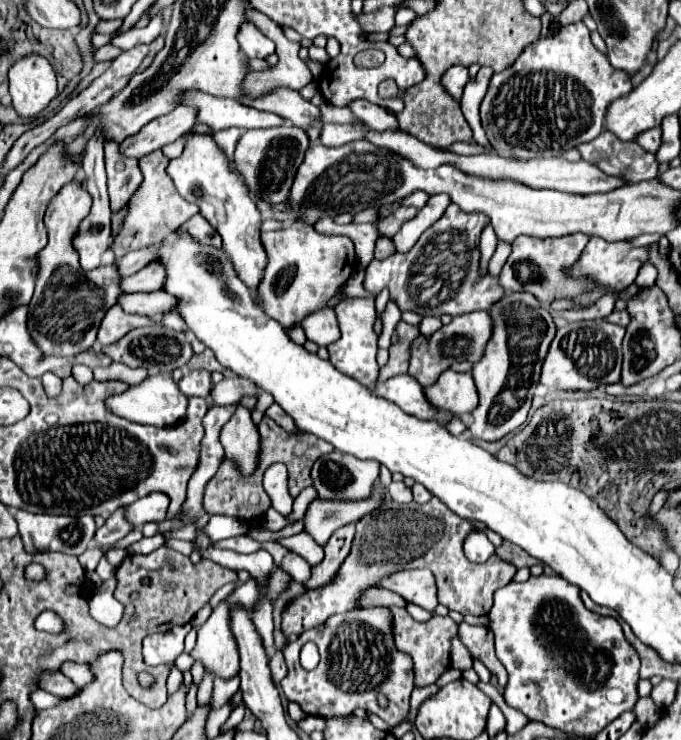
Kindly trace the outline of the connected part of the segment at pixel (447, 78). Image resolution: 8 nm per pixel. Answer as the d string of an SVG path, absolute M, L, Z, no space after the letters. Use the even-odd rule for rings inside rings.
M458 65L458 67L448 69L448 71L444 73L444 77L442 77L444 89L448 89L448 93L452 93L456 101L460 99L466 81L468 81L468 69L466 69L464 65Z

